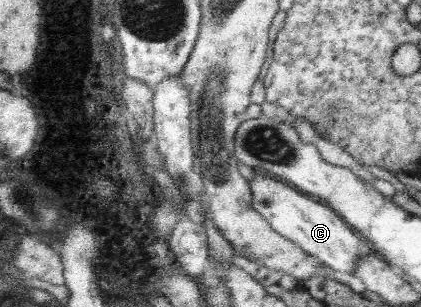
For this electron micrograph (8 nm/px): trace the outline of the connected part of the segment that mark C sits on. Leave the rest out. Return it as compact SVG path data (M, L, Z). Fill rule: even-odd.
M256 173L250 181L251 205L267 223L283 237L296 243L306 254L313 255L320 263L326 263L335 271L352 274L363 254L372 253L373 248L353 230L347 222L329 206L311 200L286 182L273 180L263 173Z

